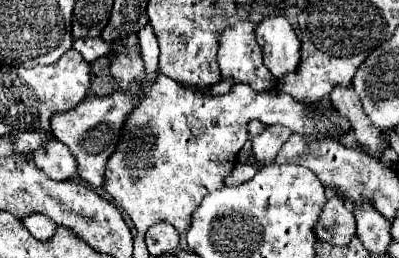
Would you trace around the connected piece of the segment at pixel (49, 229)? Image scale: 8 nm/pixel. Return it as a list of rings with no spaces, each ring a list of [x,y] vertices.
[[[29,214],[29,216],[23,216],[23,220],[21,220],[23,224],[25,224],[25,228],[33,234],[33,238],[37,238],[37,240],[49,240],[51,236],[53,236],[53,232],[55,232],[55,228],[57,228],[57,224],[51,220],[51,218],[47,218],[47,216],[43,216],[43,214]]]

